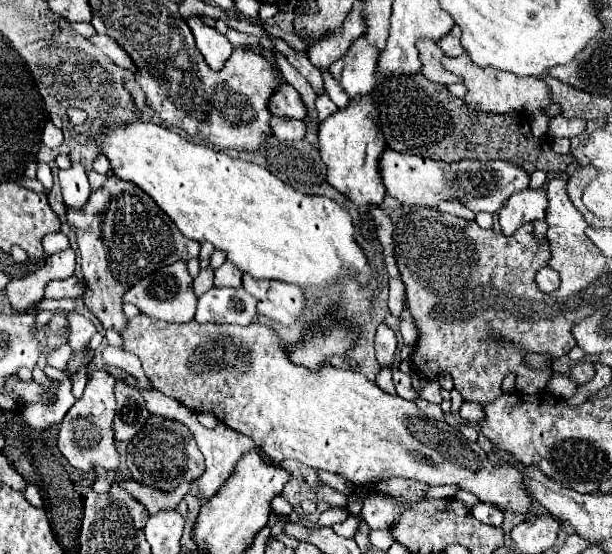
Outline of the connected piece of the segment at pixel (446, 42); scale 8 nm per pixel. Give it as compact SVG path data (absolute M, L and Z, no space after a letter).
M454 25L454 29L452 29L444 39L438 41L438 47L440 47L446 55L450 55L450 57L462 55L464 49L462 49L462 43L460 43L460 35L462 35L462 31L458 29L458 25Z

